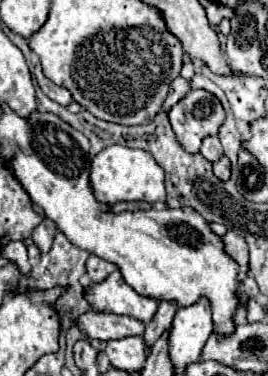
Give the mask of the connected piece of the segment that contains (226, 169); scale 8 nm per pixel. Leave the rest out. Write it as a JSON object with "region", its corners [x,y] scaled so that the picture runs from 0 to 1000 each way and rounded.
{"region":[[[828,415],[821,426],[799,431],[799,468],[828,484],[843,484],[858,473],[858,426],[843,415]]]}

